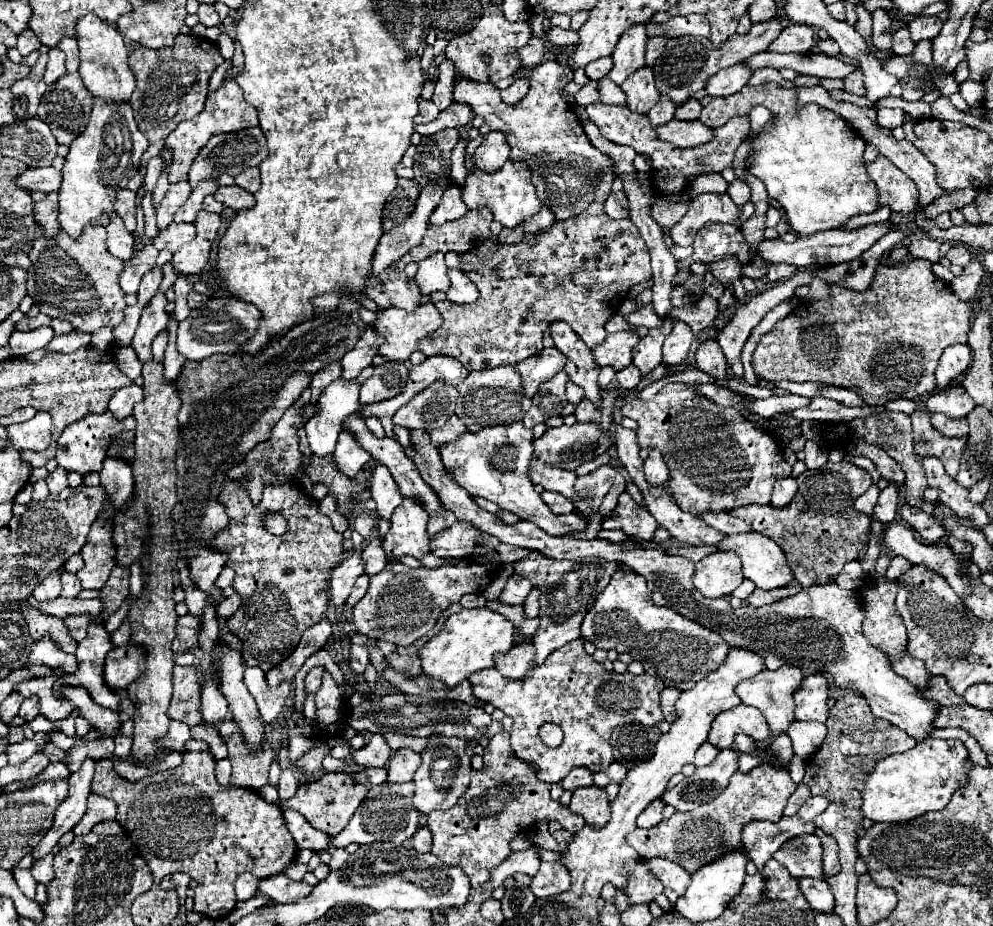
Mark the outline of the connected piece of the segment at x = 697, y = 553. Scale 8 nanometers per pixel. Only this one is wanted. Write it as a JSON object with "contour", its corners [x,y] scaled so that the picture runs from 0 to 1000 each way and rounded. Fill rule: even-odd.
{"contour":[[[674,590],[671,593],[671,596],[676,599],[685,599],[687,602],[691,602],[695,604],[698,608],[702,608],[708,602],[713,598],[722,596],[722,592],[720,590],[692,590],[692,591],[679,591]]]}

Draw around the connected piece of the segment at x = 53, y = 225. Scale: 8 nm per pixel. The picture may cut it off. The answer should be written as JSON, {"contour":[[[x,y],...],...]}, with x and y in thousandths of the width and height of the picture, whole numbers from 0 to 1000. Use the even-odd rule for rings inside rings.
{"contour":[[[48,208],[42,217],[34,219],[36,228],[36,241],[46,249],[46,252],[56,252],[58,249],[58,208]]]}

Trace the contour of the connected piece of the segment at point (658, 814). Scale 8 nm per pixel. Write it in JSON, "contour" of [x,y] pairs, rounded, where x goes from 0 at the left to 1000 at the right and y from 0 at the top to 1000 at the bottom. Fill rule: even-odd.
{"contour":[[[665,863],[657,865],[657,867],[649,874],[649,878],[645,878],[645,882],[642,882],[642,893],[655,895],[655,893],[663,891],[663,889],[667,887],[667,874],[669,874],[669,867],[667,867]]]}

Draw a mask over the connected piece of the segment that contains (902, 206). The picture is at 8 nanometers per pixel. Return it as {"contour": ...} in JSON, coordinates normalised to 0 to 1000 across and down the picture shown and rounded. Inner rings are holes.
{"contour":[[[890,167],[872,176],[872,187],[882,198],[886,224],[892,221],[898,230],[918,230],[924,224],[922,198],[902,183],[902,178],[898,178]]]}

